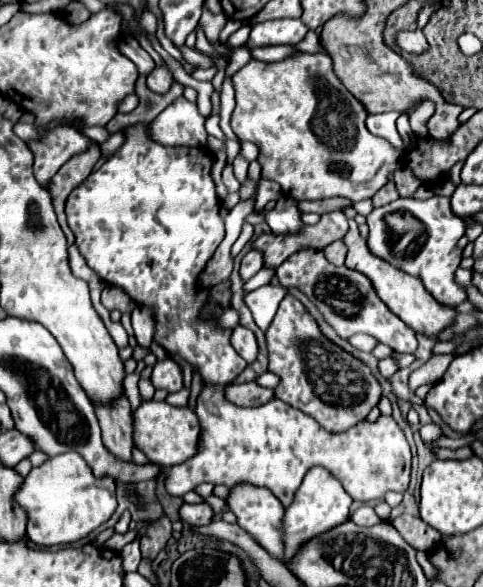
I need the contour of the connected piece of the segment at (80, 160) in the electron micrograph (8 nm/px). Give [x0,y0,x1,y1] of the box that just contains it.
[50,143,100,243]

